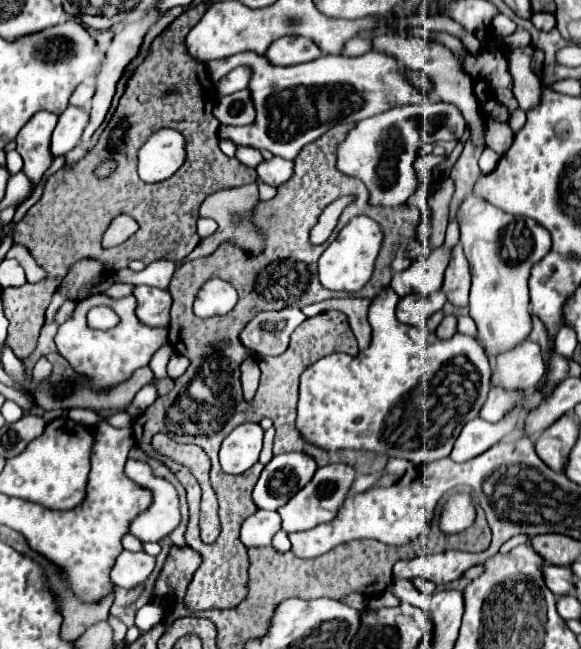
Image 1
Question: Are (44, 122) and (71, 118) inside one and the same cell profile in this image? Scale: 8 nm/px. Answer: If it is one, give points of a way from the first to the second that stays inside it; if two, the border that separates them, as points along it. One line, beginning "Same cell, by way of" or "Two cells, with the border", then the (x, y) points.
Two cells, with the border (53, 158), (51, 150), (51, 138), (54, 129), (57, 125), (58, 116)

